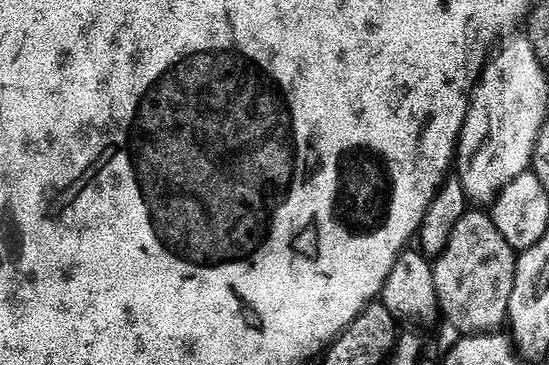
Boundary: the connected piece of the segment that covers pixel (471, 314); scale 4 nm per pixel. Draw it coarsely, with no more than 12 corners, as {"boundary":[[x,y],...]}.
{"boundary":[[471,210],[433,261],[458,334],[507,323],[515,248]]}

